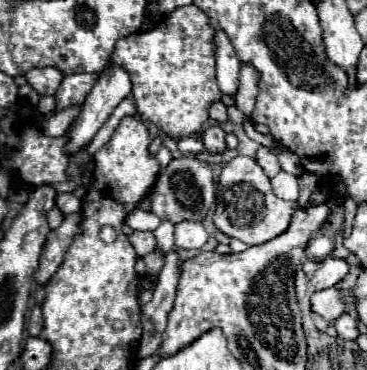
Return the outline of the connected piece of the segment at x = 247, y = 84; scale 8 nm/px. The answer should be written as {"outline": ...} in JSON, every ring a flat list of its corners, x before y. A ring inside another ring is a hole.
{"outline":[[242,64,242,68,240,68,240,88,238,88,238,94,234,96,234,100,236,100,236,106,248,116,254,110,256,96,258,96,258,90,260,90,258,80,260,80,258,70,252,64]]}

